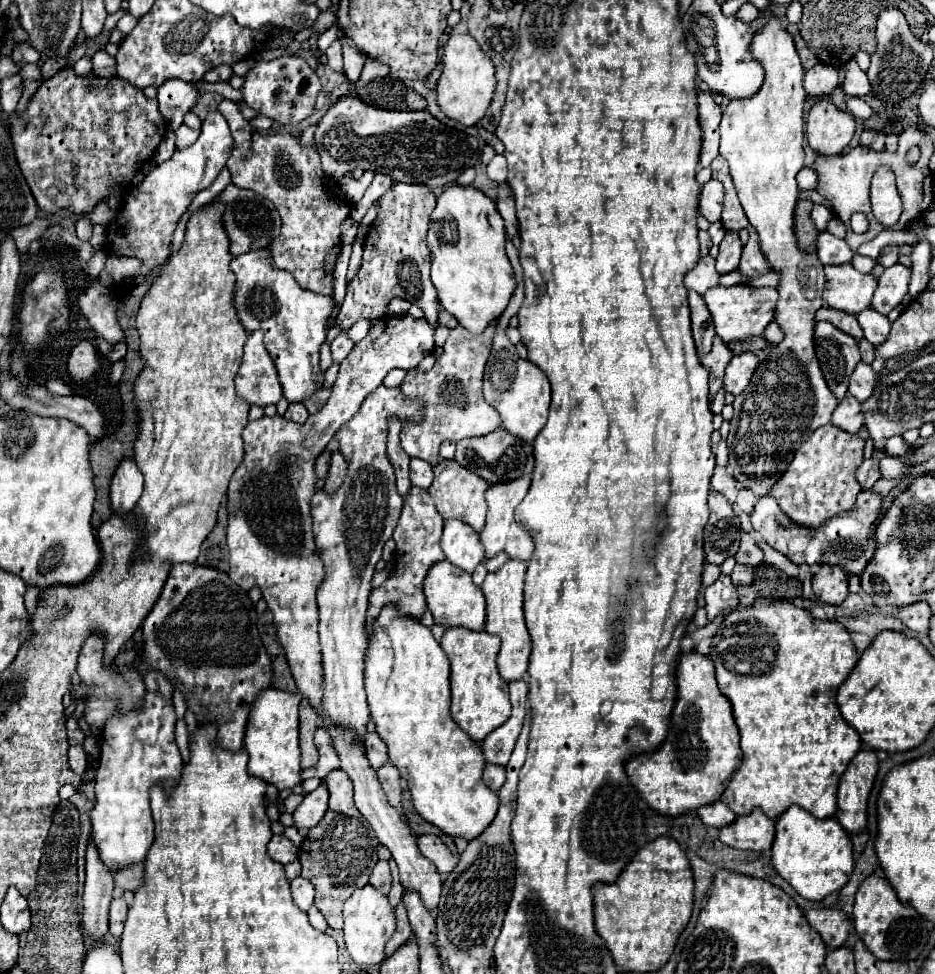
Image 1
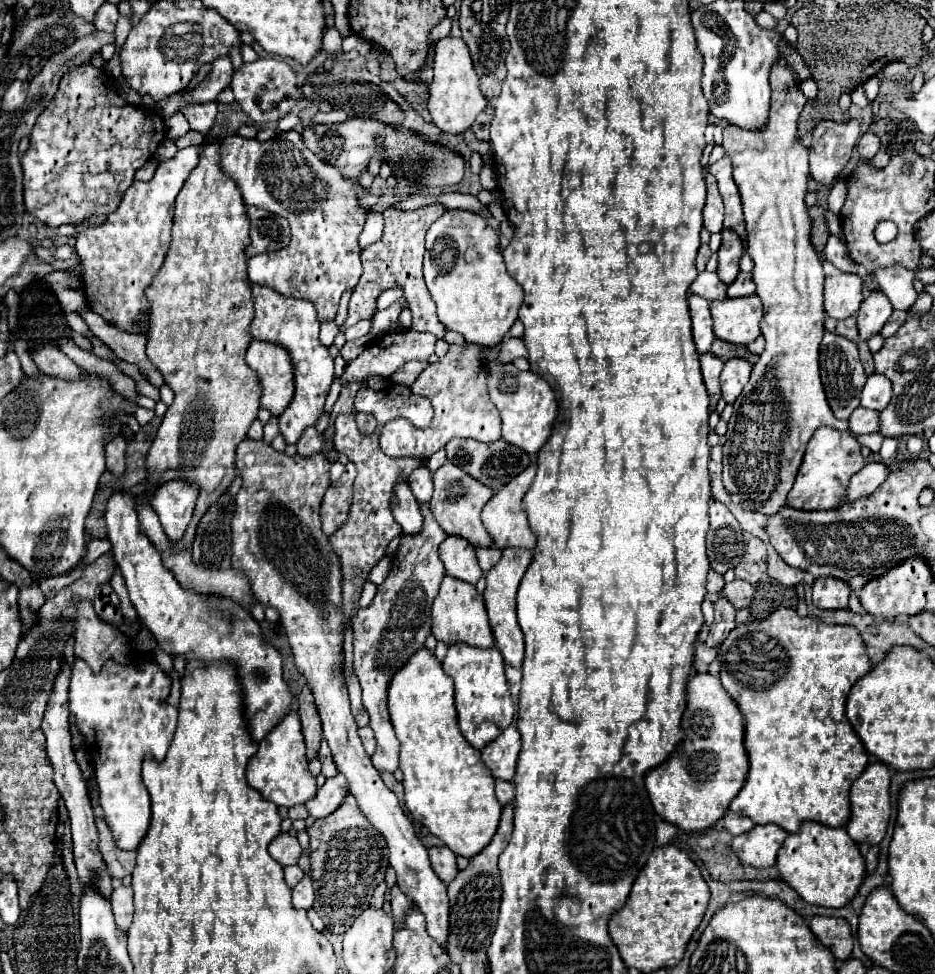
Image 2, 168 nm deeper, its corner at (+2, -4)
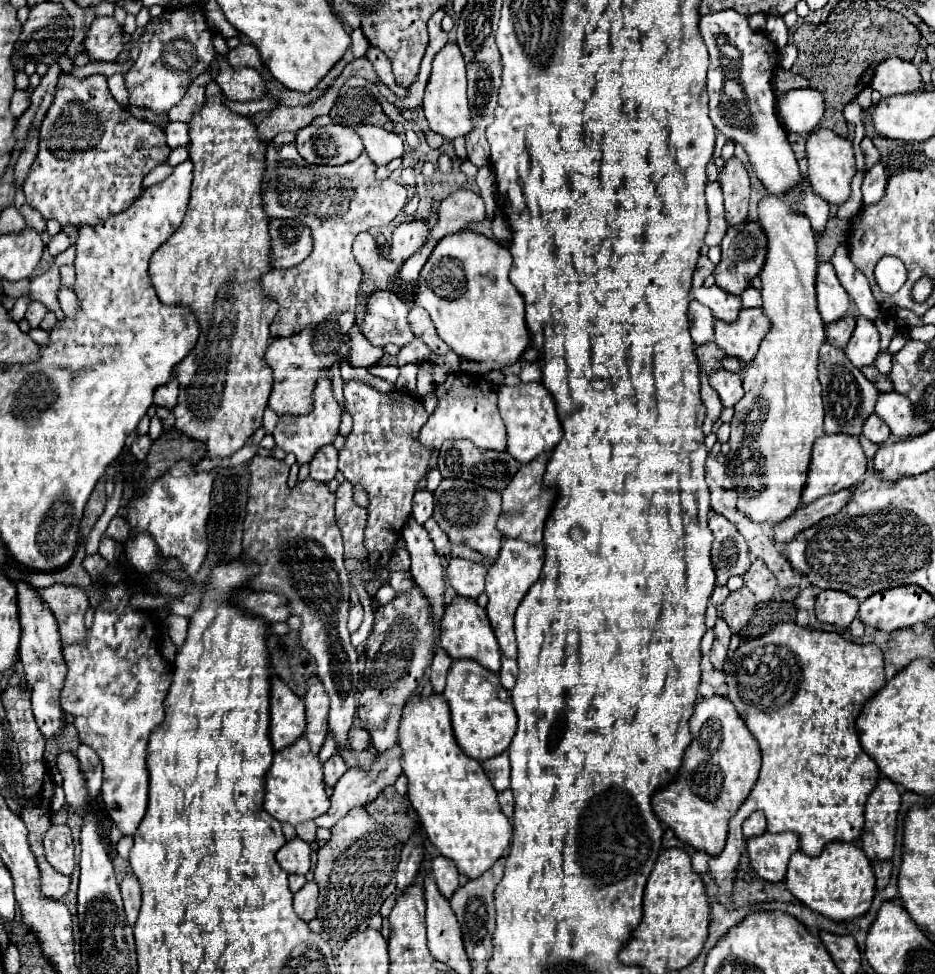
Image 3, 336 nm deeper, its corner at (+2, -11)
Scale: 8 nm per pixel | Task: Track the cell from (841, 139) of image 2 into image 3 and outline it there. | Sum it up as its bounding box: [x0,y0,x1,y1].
[807,130,857,206]

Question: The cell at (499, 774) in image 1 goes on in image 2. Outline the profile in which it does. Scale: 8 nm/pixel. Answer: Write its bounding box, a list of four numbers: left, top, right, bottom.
[495,779,515,805]

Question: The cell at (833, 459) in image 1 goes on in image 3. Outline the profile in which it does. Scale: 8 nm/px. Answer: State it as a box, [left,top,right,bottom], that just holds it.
[801,434,867,502]

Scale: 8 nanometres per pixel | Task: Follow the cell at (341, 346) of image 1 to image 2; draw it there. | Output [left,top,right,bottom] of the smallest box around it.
[345,321,369,341]

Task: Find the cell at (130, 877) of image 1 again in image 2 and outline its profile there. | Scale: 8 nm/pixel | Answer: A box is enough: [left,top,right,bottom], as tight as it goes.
[95,819,135,879]

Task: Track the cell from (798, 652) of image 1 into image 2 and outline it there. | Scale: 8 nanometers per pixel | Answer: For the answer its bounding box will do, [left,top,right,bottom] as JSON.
[717,607,871,833]

